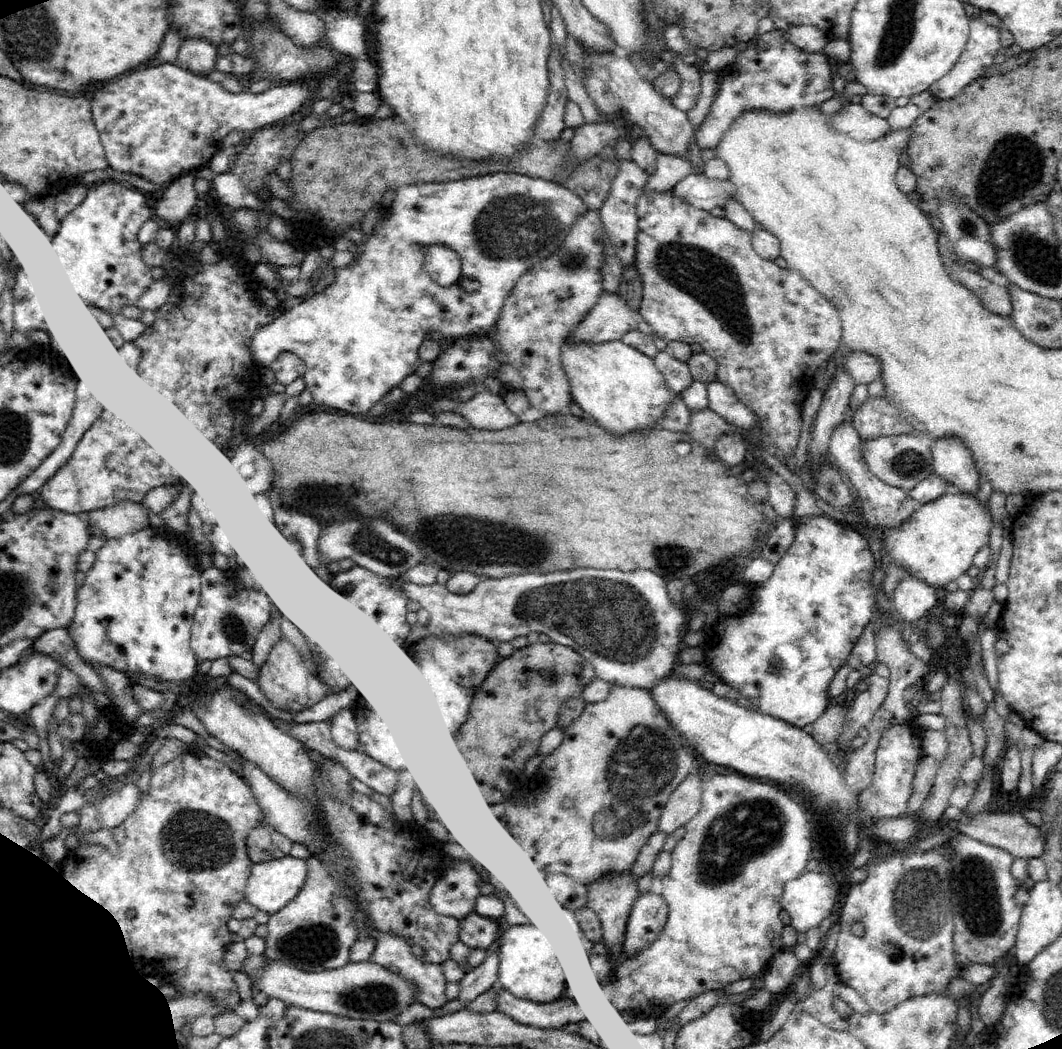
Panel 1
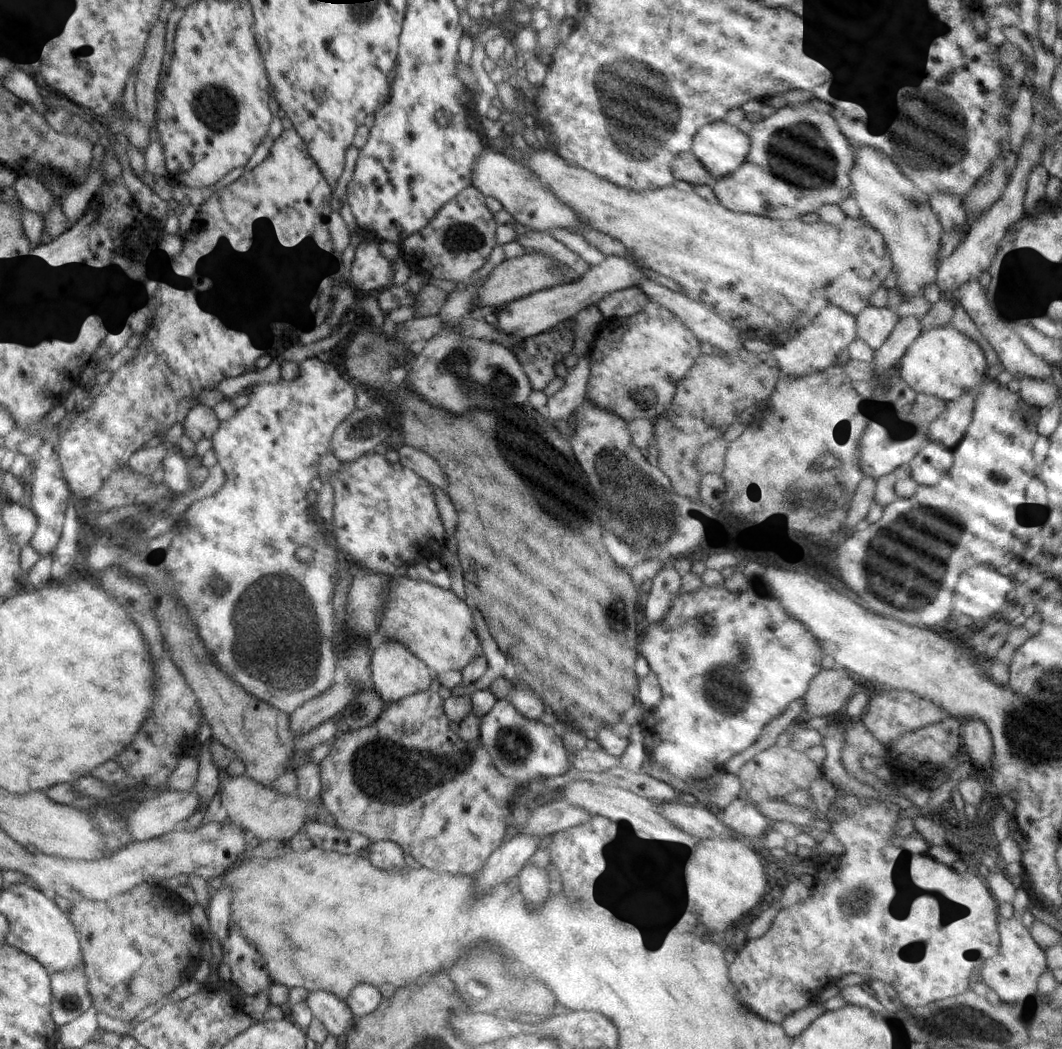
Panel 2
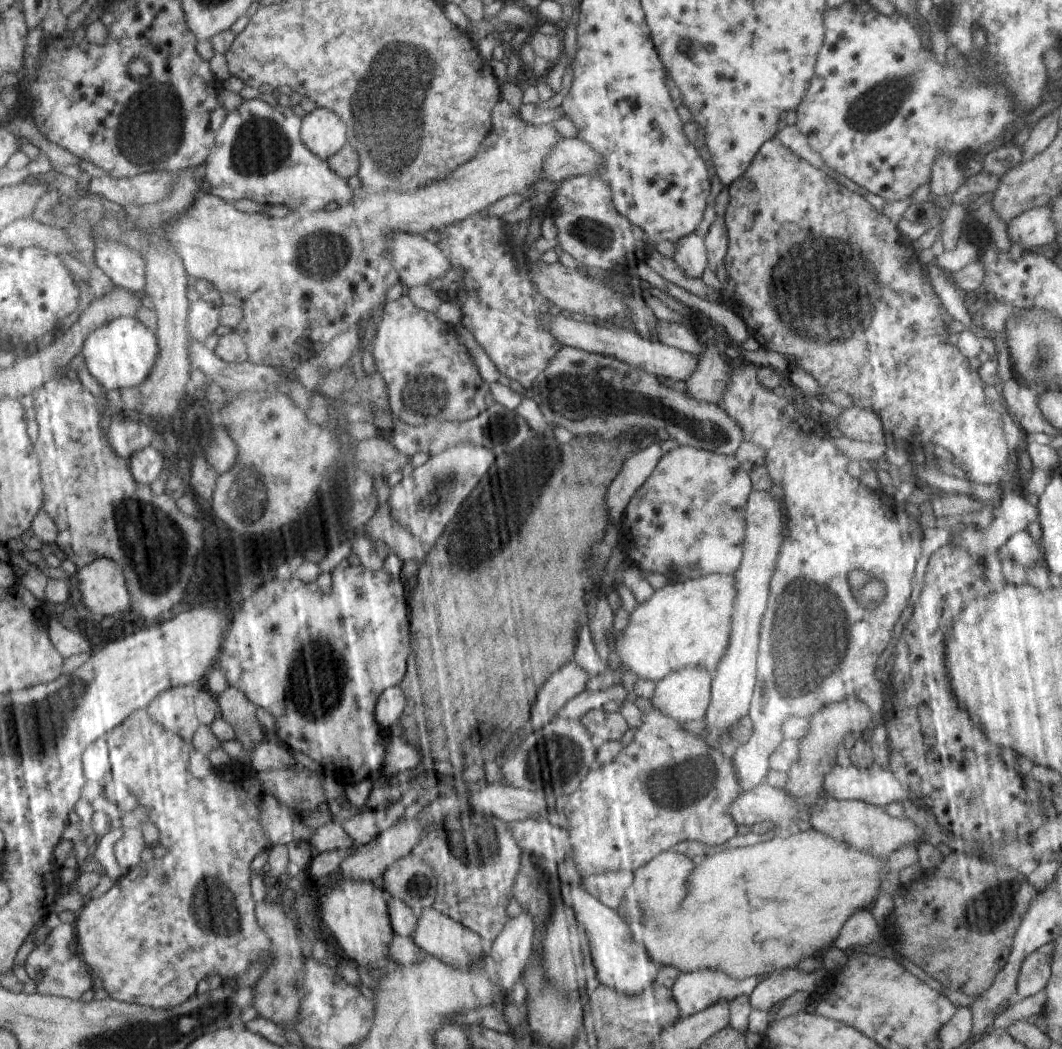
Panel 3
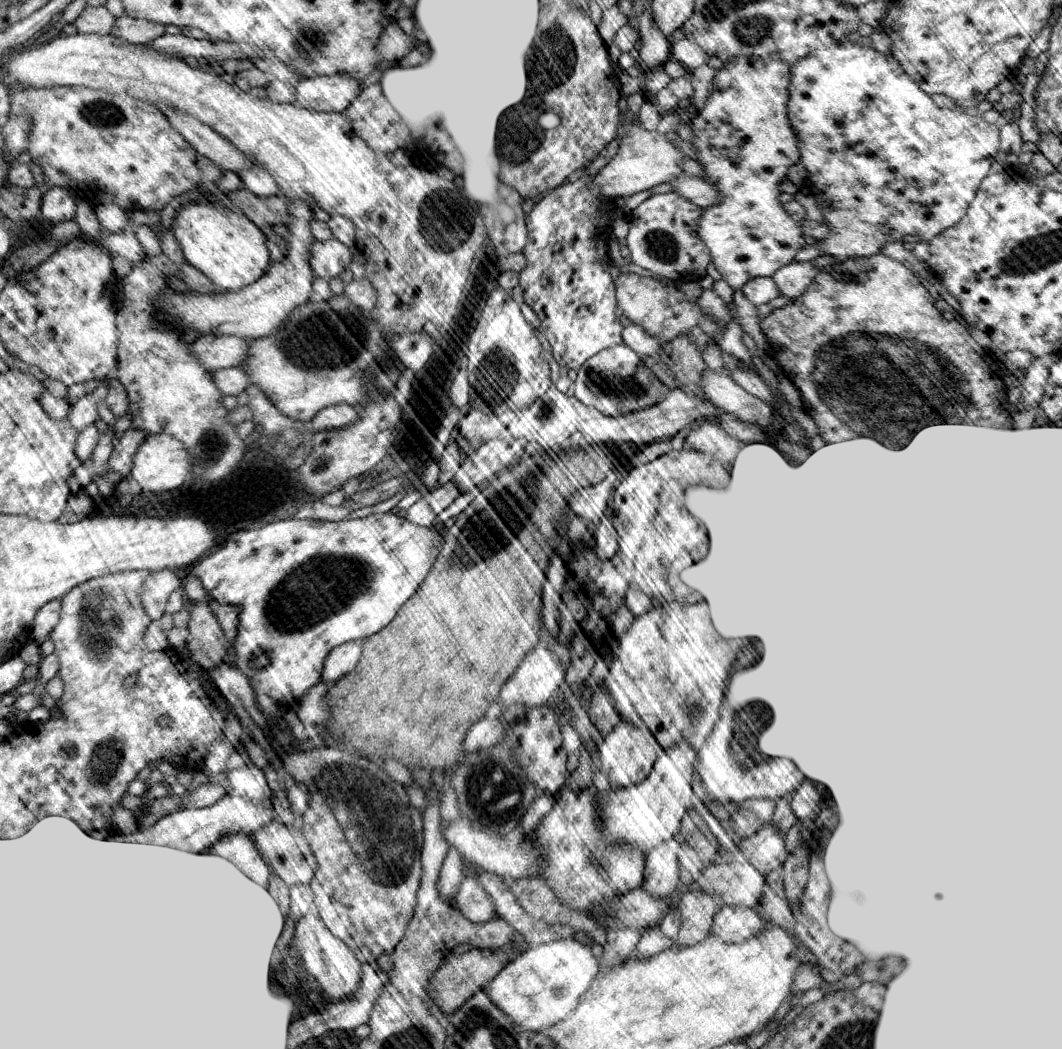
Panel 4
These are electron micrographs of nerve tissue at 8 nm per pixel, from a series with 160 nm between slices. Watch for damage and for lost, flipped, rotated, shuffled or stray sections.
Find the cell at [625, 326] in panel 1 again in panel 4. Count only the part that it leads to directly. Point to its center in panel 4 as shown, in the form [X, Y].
[629, 755]

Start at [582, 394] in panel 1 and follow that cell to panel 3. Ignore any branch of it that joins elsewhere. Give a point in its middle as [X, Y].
[688, 624]

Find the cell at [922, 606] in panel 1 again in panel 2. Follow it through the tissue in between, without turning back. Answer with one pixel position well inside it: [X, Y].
[742, 817]

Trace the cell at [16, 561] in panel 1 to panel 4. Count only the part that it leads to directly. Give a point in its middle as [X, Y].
[895, 161]

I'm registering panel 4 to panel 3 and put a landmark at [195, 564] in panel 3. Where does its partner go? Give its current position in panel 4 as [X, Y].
[242, 474]

